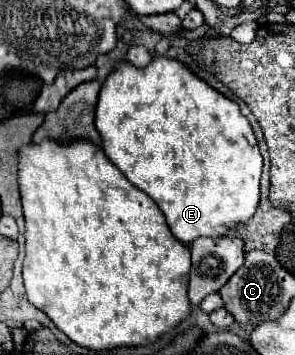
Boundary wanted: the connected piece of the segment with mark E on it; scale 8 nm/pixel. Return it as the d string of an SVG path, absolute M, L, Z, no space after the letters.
M156 57L156 59L150 61L150 65L146 69L136 69L136 67L132 67L130 63L124 61L114 73L108 75L108 79L104 81L104 85L100 89L98 107L96 107L96 121L94 123L96 123L98 131L100 131L102 149L104 149L106 157L124 173L124 177L134 187L138 187L140 191L144 191L148 197L154 199L154 203L164 213L166 223L168 223L172 235L178 241L182 241L184 245L192 245L192 241L196 241L198 237L224 237L238 223L246 223L248 219L254 217L254 213L258 209L258 201L260 201L260 175L262 175L262 155L258 151L258 143L256 143L254 131L252 131L248 119L242 115L240 107L234 101L230 101L228 97L224 97L222 93L212 89L208 83L198 79L180 61L166 59L166 57Z

